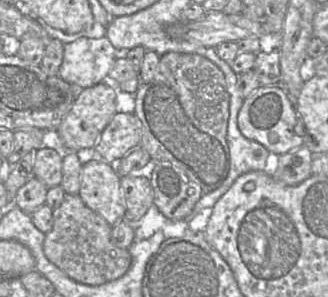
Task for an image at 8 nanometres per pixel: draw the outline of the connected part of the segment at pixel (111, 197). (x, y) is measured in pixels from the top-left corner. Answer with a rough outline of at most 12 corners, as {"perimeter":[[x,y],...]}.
{"perimeter":[[116,165],[82,167],[79,196],[112,227],[125,218]]}

